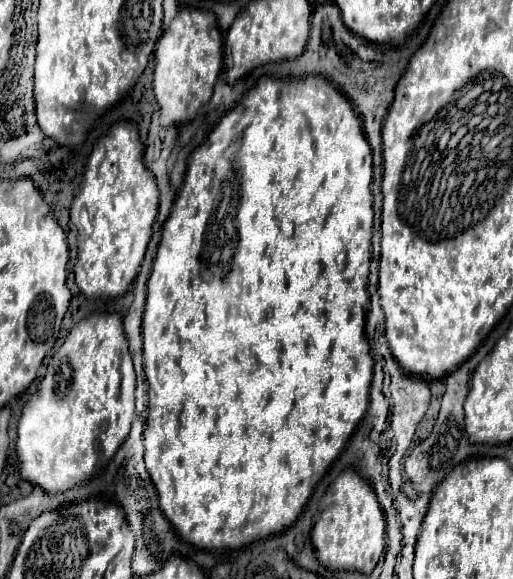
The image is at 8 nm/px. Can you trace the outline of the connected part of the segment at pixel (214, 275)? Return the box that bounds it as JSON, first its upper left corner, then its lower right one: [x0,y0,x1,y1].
[144,76,374,550]

